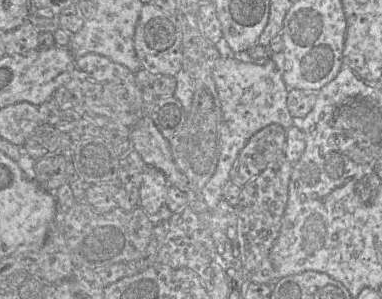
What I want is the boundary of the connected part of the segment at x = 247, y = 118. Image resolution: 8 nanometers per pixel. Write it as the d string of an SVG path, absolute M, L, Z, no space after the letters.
M233 55L221 56L214 68L213 79L222 108L223 141L217 168L201 189L201 194L210 210L223 199L223 190L230 180L231 168L249 139L256 132L273 123L285 129L294 126L293 117L287 106L289 88L273 60L250 63L242 62Z

